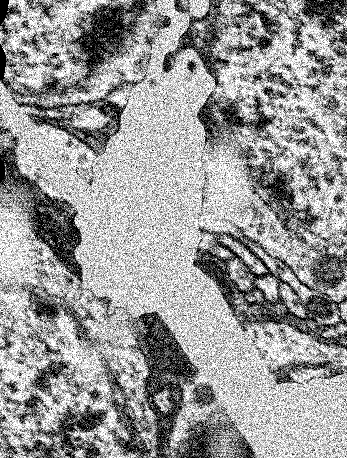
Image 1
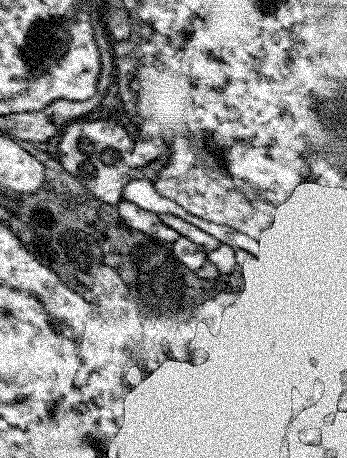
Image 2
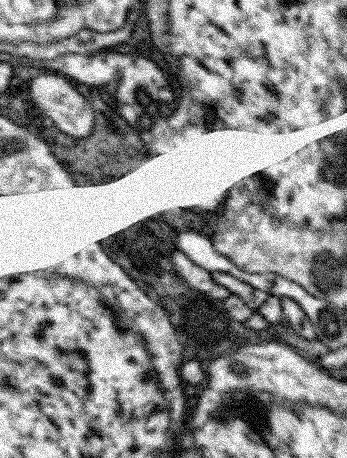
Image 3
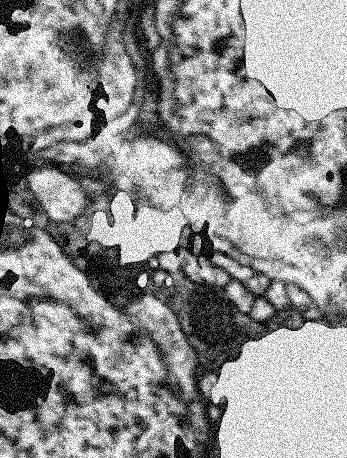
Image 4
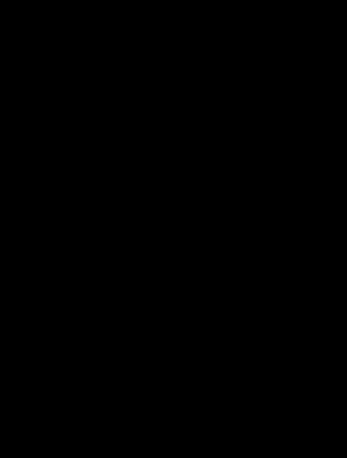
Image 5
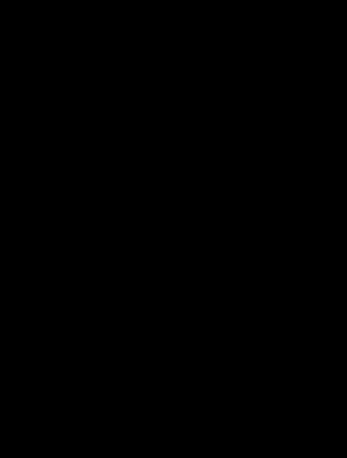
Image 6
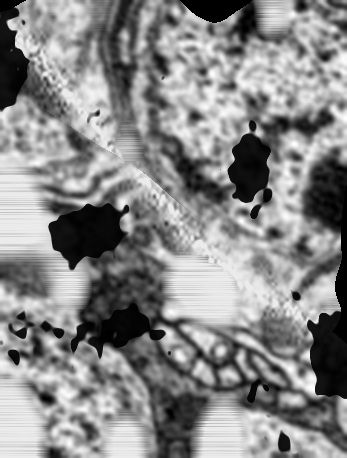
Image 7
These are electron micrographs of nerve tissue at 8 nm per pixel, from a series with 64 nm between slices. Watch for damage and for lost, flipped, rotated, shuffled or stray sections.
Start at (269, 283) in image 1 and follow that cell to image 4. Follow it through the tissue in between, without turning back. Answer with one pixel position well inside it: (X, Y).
(276, 295)

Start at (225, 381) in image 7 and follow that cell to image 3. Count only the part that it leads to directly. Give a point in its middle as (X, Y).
(256, 322)

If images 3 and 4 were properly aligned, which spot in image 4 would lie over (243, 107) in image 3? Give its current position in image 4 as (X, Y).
(248, 171)

